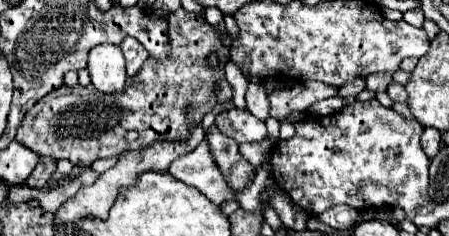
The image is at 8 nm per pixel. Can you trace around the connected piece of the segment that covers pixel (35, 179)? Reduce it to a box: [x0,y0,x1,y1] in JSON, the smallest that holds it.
[27,157,55,189]

